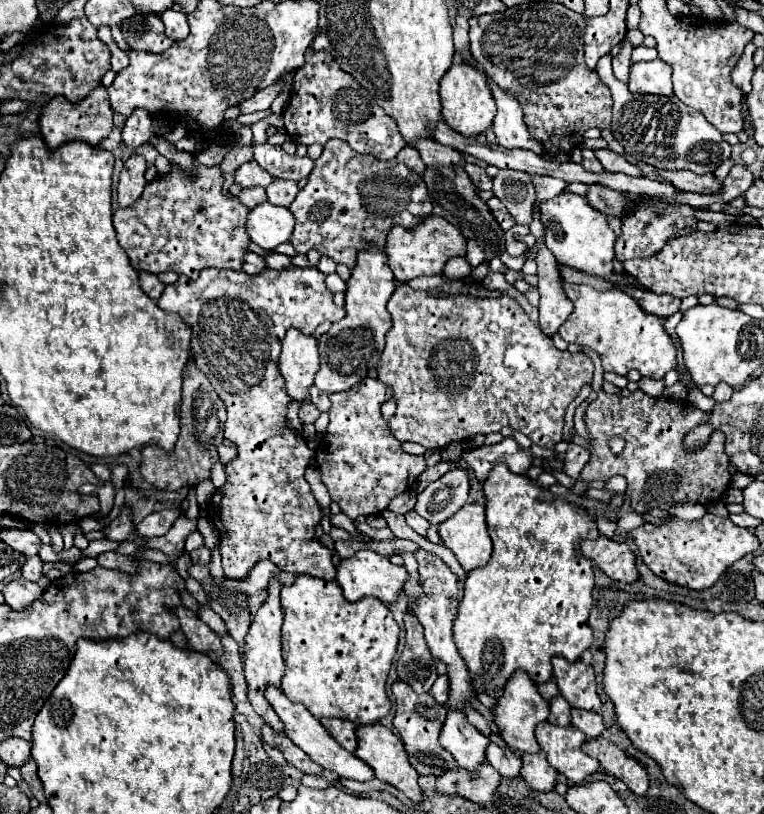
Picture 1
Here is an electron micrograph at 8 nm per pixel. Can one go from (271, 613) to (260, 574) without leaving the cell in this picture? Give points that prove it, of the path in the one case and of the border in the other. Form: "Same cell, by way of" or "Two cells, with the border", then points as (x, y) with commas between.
Two cells, with the border (241, 650), (243, 649), (243, 639), (245, 639), (248, 633), (252, 618), (255, 616), (257, 609), (266, 601), (270, 578), (276, 575), (283, 585)

